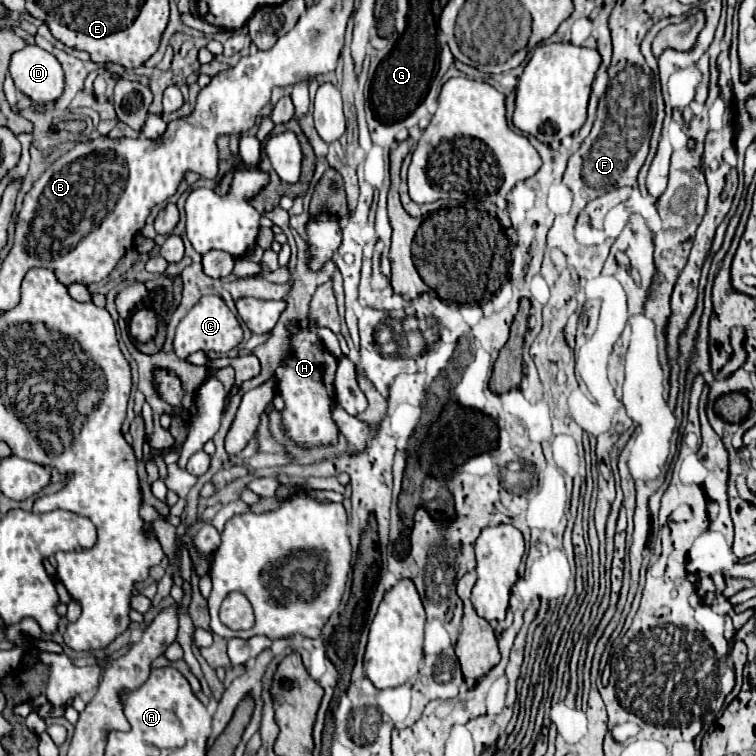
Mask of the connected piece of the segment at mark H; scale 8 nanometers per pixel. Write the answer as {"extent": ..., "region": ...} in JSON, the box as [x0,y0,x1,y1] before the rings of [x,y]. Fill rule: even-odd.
{"extent":[274,320,338,448],"region":[[[314,320],[292,322],[288,328],[288,350],[282,356],[274,376],[276,376],[276,390],[284,400],[282,414],[282,428],[286,436],[302,448],[314,446],[336,446],[338,444],[338,426],[332,418],[332,410],[336,404],[336,388],[334,376],[338,370],[338,360],[322,346],[316,330],[318,324]]]}

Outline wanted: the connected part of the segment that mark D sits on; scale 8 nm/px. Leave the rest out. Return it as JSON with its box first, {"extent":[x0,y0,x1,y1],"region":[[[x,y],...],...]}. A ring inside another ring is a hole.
{"extent":[10,44,64,102],"region":[[[26,44],[12,54],[10,76],[16,88],[34,102],[54,102],[64,92],[60,62],[36,44]]]}

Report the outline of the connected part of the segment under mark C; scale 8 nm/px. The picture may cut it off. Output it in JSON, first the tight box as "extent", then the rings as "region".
{"extent":[174,296,242,358],"region":[[[204,296],[178,324],[176,336],[174,336],[174,352],[178,358],[188,358],[190,354],[198,350],[214,350],[214,352],[228,352],[236,348],[242,340],[242,328],[238,318],[228,310],[224,300],[220,296]]]}

